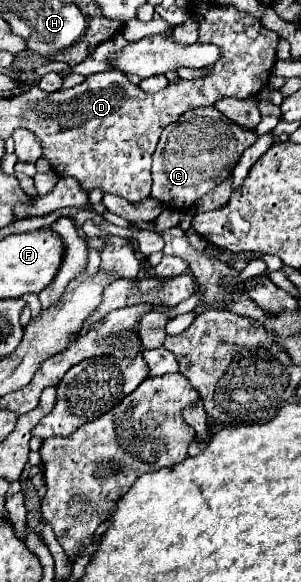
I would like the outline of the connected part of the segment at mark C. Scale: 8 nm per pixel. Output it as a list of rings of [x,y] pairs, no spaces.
[[[200,106],[198,110],[188,110],[176,122],[172,122],[160,136],[154,162],[152,162],[152,192],[150,196],[160,200],[170,210],[186,210],[196,204],[204,194],[222,184],[242,152],[256,142],[254,130],[244,130],[228,122],[214,106]]]

